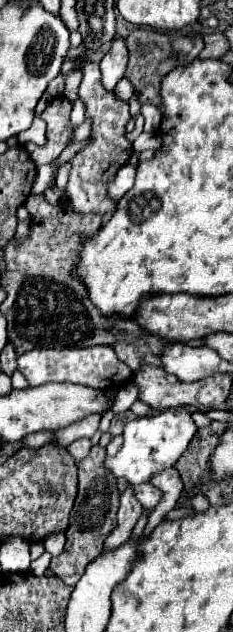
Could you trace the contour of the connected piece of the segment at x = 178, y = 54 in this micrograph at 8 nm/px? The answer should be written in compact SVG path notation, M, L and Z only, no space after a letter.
M139 28L139 30L133 30L125 38L125 42L127 42L127 50L129 50L129 64L127 64L125 78L133 84L139 104L155 104L159 108L159 112L163 112L163 100L159 94L161 80L163 80L163 76L167 76L167 72L177 68L179 62L183 66L183 64L191 64L197 58L197 54L203 50L201 36L191 38L191 36L183 36L183 34L169 34L169 32Z

